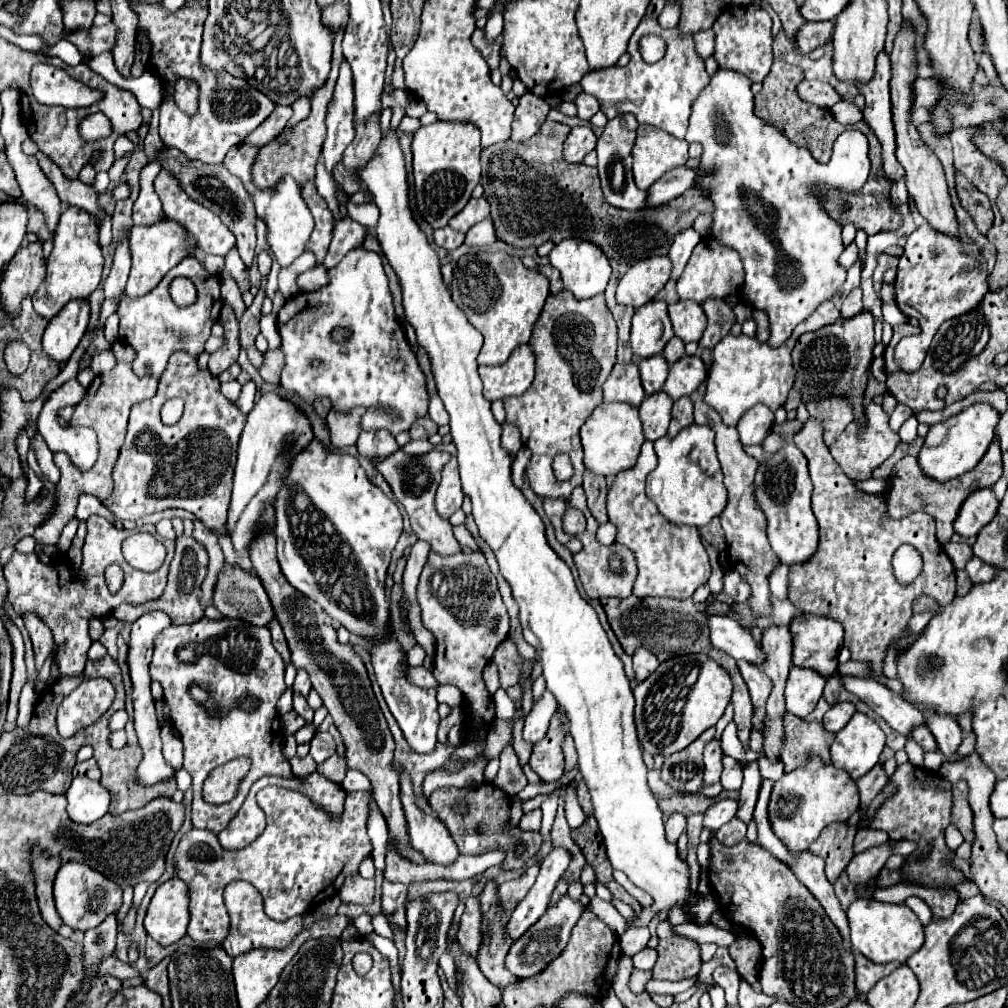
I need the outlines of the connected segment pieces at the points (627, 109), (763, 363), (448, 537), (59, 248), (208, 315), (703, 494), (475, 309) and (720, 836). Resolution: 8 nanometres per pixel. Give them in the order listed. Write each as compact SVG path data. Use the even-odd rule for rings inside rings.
M645 16L629 40L627 52L631 60L625 68L605 68L585 74L581 80L583 90L597 96L601 102L601 112L607 114L609 120L623 114L633 114L639 124L649 124L673 134L675 138L683 138L687 132L691 104L697 94L709 84L709 74L703 60L695 52L693 36L681 34L679 28L661 28L655 16ZM651 32L659 34L667 42L665 56L655 64L643 62L639 54L639 38Z
M831 300L823 302L805 322L801 322L791 338L781 344L779 348L771 348L765 342L759 342L757 338L749 338L745 334L741 336L725 336L715 348L713 348L713 368L707 378L707 394L705 402L715 408L723 422L727 426L735 426L737 420L755 404L765 404L771 410L777 410L783 406L791 386L793 386L793 364L791 364L791 352L795 348L795 342L805 332L815 332L823 326L835 324L839 320L839 310Z
M401 448L393 452L393 456L387 456L385 460L373 460L377 472L383 474L395 498L405 506L411 518L411 528L417 534L417 538L425 540L431 546L431 550L441 556L451 556L461 552L461 546L451 532L449 520L443 520L435 510L435 490L441 480L441 468L447 462L449 462L449 452L443 450L431 450L429 454L423 456L407 456L405 452L401 452Z
M69 206L57 224L53 250L47 258L47 272L41 288L33 294L33 308L43 318L53 318L73 298L87 298L97 288L103 270L103 254L99 246L99 226L83 208Z
M187 258L179 266L175 266L147 296L141 298L123 296L117 310L120 318L119 339L133 346L137 352L137 358L133 360L133 372L139 376L159 378L167 366L169 356L175 350L185 350L193 356L199 356L203 352L205 340L211 336L211 326L219 320L221 308L223 304L219 294L219 278L209 274L197 262L197 258ZM177 276L189 278L197 288L197 300L191 306L179 308L173 304L169 296L169 284Z
M691 424L675 438L663 436L655 442L659 466L647 476L647 496L657 504L659 512L675 524L703 528L711 518L719 516L727 504L727 488L717 460L713 430L709 426Z
M481 248L457 260L449 288L453 302L485 338L477 362L487 366L505 364L517 346L529 342L537 316L549 296L549 280L539 270L525 268L519 256Z
M735 816L733 820L729 820L729 824L725 824L725 826L721 826L721 828L717 830L717 840L719 840L721 844L725 844L725 846L735 846L737 842L741 842L741 840L745 838L745 830L747 830L745 822L741 822L741 820Z

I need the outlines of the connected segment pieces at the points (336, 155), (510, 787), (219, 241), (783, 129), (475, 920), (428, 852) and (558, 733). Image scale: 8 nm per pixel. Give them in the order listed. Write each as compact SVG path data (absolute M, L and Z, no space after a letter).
M343 60L339 80L333 92L333 100L327 112L327 138L323 142L323 160L329 172L333 172L335 164L343 158L347 142L355 138L353 124L353 74L349 72L349 64Z
M505 746L499 758L501 758L501 768L499 768L495 786L499 786L509 796L515 796L519 790L523 790L523 786L527 786L523 782L525 774L523 774L523 770L519 766L517 754L515 754L515 750L511 746Z
M161 168L159 176L155 178L155 192L157 192L157 196L161 198L163 212L165 212L169 218L181 222L181 224L185 226L185 230L191 232L191 234L197 238L199 246L201 246L205 252L217 254L217 256L225 256L225 254L235 246L235 236L233 236L233 232L229 232L229 228L225 228L225 224L219 220L219 216L215 216L213 212L209 212L209 208L205 208L205 206L197 204L195 200L191 200L191 198L185 194L185 190L181 188L181 182L179 182L169 170Z
M775 62L771 72L767 74L767 78L763 80L761 92L755 96L755 114L761 120L765 120L767 124L775 126L793 144L797 144L801 148L807 148L819 164L821 162L827 164L829 158L831 158L833 142L847 128L843 124L837 124L837 120L833 120L833 114L827 108L819 108L819 106L803 102L799 98L797 84L801 80L803 80L803 70L799 66L793 66L793 64L787 64L787 62Z
M479 896L467 898L465 912L461 916L461 926L457 940L461 944L461 950L469 954L471 958L477 958L479 946L483 942L483 932L481 932L481 906L479 906Z
M407 772L399 774L399 790L401 790L401 804L407 818L409 842L413 844L413 848L435 864L443 864L443 866L451 864L459 856L459 850L445 824L433 812L427 814L423 808L417 806L413 782Z
M559 708L549 722L549 732L541 740L541 744L533 746L529 764L539 774L543 782L555 782L561 778L565 768L565 756L563 756L563 740L567 736L567 716L565 710Z

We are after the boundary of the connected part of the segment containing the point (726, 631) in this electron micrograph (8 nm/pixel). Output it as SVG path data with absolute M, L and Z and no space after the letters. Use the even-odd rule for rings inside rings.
M711 616L709 628L711 628L711 644L715 648L727 652L735 660L745 660L755 666L761 666L765 662L765 654L753 640L753 636L733 618Z

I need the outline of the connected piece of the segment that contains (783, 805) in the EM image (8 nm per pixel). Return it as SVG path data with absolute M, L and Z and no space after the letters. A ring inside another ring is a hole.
M809 754L803 766L777 780L769 798L769 822L773 824L775 836L789 848L793 858L807 850L827 824L847 822L857 810L859 792L855 780L845 770L825 764L817 754Z

